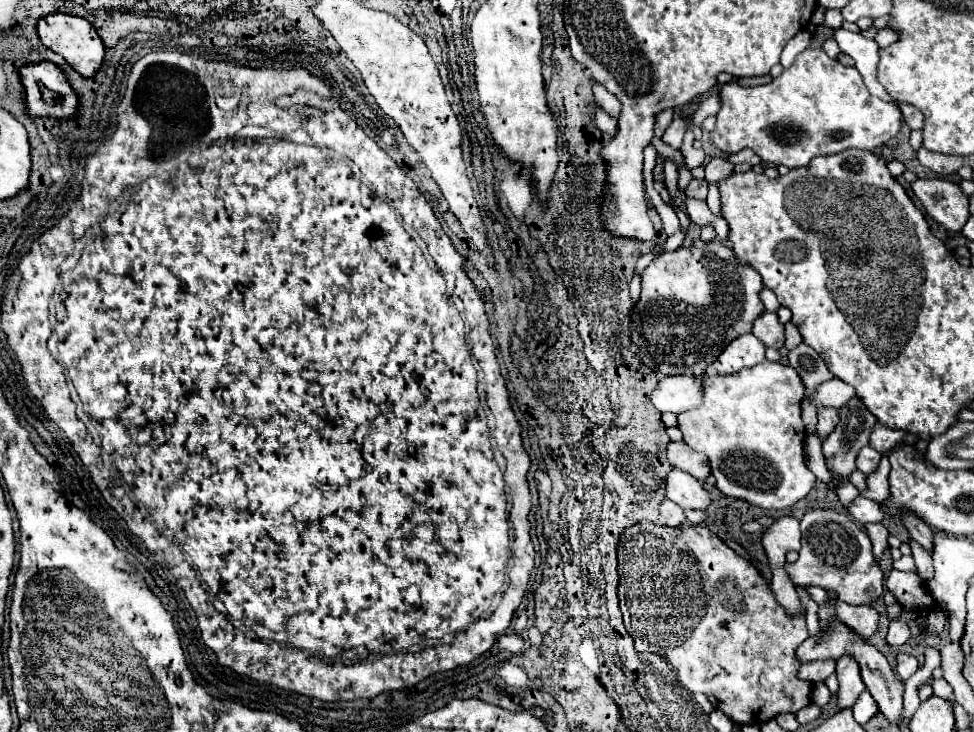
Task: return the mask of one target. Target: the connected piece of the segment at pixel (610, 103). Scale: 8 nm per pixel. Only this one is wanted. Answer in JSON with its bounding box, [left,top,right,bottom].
[593,84,621,118]

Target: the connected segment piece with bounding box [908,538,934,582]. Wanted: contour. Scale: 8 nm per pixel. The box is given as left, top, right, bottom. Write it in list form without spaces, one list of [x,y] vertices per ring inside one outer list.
[[[911,538],[908,541],[915,565],[921,580],[929,581],[934,576],[934,567],[931,554],[926,552],[917,542]]]

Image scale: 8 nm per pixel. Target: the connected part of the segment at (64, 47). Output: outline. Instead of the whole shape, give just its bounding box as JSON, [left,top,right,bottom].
[37,14,105,78]

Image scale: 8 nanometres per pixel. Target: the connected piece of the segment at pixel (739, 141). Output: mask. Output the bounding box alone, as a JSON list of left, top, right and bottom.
[711,48,903,168]

